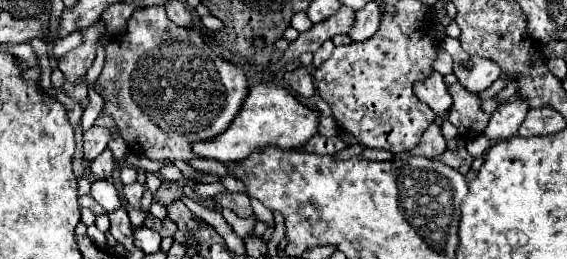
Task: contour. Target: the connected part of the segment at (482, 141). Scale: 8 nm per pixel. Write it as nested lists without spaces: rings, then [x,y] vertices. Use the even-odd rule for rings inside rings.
[[[480,134],[478,138],[474,138],[474,140],[470,140],[468,144],[466,144],[466,150],[468,150],[468,154],[470,156],[482,156],[488,148],[492,146],[492,142],[488,140],[488,138],[484,138],[484,134]]]

